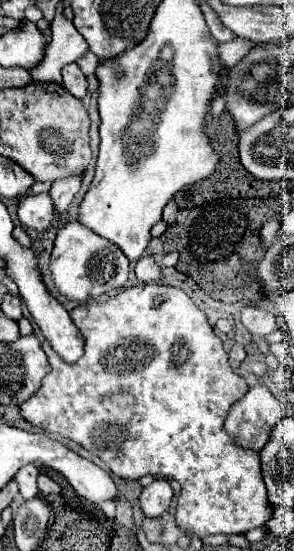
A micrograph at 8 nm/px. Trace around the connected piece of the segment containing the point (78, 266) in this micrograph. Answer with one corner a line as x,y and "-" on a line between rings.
74,221
66,223
54,239
54,249
50,255
50,273
56,289
66,299
86,303
90,297
100,299
110,291
122,289
126,285
128,257
112,241
98,237
96,233
88,231
88,227
82,227
78,221

